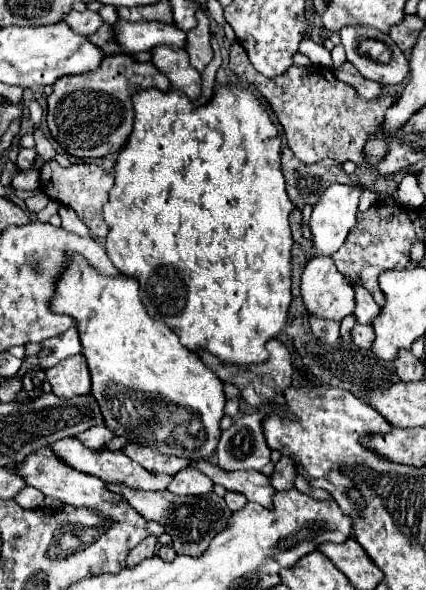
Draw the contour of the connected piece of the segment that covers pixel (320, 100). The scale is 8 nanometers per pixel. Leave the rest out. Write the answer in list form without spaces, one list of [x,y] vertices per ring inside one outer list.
[[[235,43],[231,47],[231,61],[229,69],[241,79],[253,85],[271,105],[273,113],[277,115],[279,123],[283,125],[287,145],[291,147],[293,155],[305,163],[313,165],[321,159],[335,159],[339,163],[353,161],[357,165],[367,167],[363,157],[363,147],[371,133],[379,129],[383,123],[385,109],[395,103],[391,95],[379,95],[375,101],[361,101],[357,91],[351,85],[337,81],[329,67],[309,65],[309,67],[295,67],[291,65],[283,75],[267,79],[257,73],[245,53],[245,49]]]

